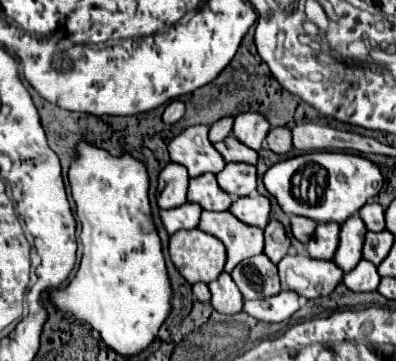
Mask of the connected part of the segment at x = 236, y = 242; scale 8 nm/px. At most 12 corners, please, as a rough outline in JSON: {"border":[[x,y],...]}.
{"border":[[203,211],[199,229],[227,247],[225,271],[263,253],[263,229],[231,211]]}

